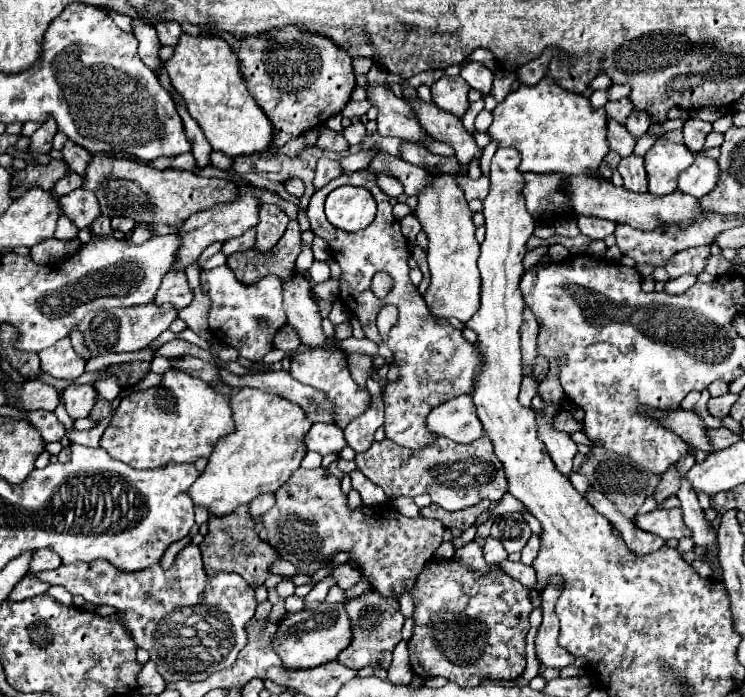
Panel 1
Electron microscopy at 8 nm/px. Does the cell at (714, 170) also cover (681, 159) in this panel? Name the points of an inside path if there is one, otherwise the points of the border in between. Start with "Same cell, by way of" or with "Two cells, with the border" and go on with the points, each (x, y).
Two cells, with the border (677, 190), (679, 176), (684, 171), (686, 171), (686, 169), (688, 169), (690, 165), (692, 165), (695, 159), (695, 154)

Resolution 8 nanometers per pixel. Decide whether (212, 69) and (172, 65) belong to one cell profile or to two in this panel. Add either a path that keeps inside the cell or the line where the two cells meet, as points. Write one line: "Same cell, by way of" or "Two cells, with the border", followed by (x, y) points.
Same cell, by way of (211, 69), (182, 66)

